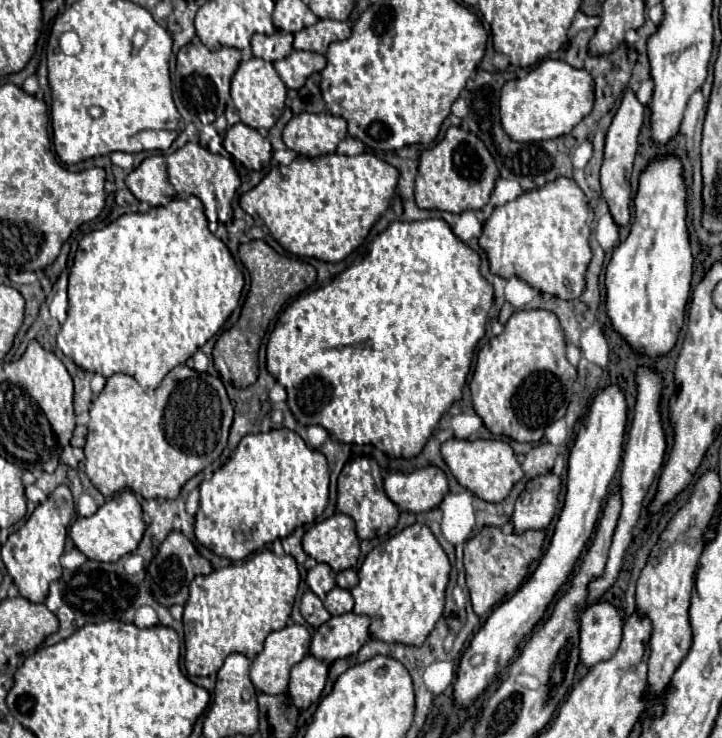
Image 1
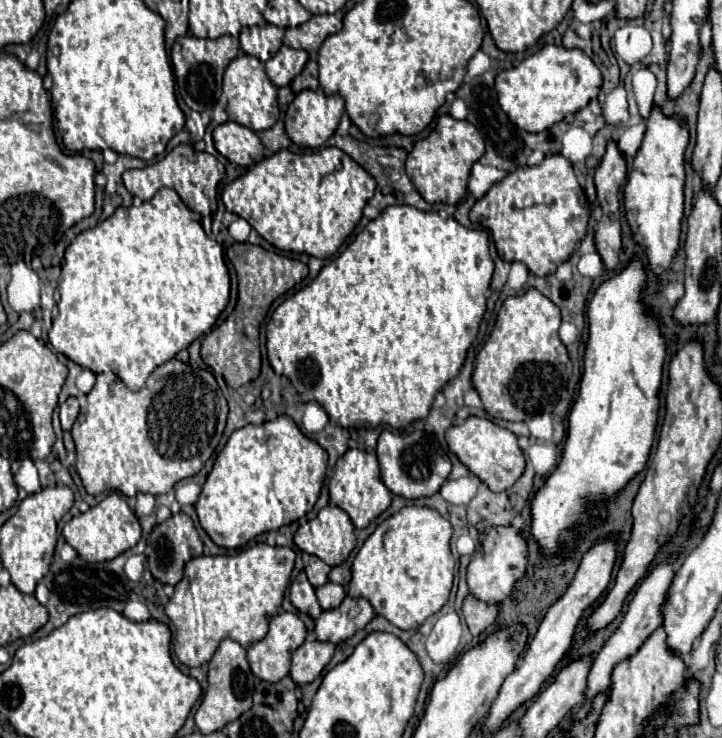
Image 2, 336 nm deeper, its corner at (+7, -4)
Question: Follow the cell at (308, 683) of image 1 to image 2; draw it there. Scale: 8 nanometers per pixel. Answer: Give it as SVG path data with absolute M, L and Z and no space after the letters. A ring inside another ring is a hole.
M306 640L294 654L292 654L292 668L290 676L296 684L308 684L320 672L334 656L334 644L332 642L320 642L320 640Z

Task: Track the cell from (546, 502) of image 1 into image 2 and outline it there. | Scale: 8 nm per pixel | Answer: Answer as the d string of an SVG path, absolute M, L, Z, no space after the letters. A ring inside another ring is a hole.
M512 526L488 528L480 538L478 552L468 564L466 580L468 580L470 594L486 604L502 602L510 594L514 582L524 576L526 564L528 564L528 546L516 528Z

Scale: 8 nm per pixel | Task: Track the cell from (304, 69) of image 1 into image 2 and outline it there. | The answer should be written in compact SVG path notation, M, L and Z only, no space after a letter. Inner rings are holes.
M282 46L264 66L266 74L274 86L288 86L304 68L308 60L306 50L294 50L290 46Z

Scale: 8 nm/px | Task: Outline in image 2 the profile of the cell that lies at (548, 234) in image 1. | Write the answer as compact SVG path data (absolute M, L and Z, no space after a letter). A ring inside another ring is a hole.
M548 154L538 166L528 166L526 172L508 172L500 182L496 182L480 200L476 200L470 210L470 220L482 224L494 238L496 250L506 262L524 262L528 270L536 276L546 276L556 272L556 268L570 258L576 244L584 238L590 220L590 208L586 196L576 180L572 164L562 154Z

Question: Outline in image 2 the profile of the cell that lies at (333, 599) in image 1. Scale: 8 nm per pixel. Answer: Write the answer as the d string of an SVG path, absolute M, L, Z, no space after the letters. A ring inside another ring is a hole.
M328 582L328 584L316 588L316 596L318 596L318 602L320 602L322 610L332 610L332 608L340 606L340 602L346 596L346 592L344 592L344 588L340 584Z

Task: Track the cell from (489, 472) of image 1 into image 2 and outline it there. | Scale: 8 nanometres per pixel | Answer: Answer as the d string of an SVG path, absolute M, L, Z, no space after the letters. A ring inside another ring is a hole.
M478 416L466 418L462 424L456 424L446 432L446 440L450 450L460 458L460 462L468 466L468 470L476 474L484 484L488 484L492 492L504 492L524 472L526 458L518 446L516 434L512 434L506 428L500 428L498 424L486 418L478 418Z

